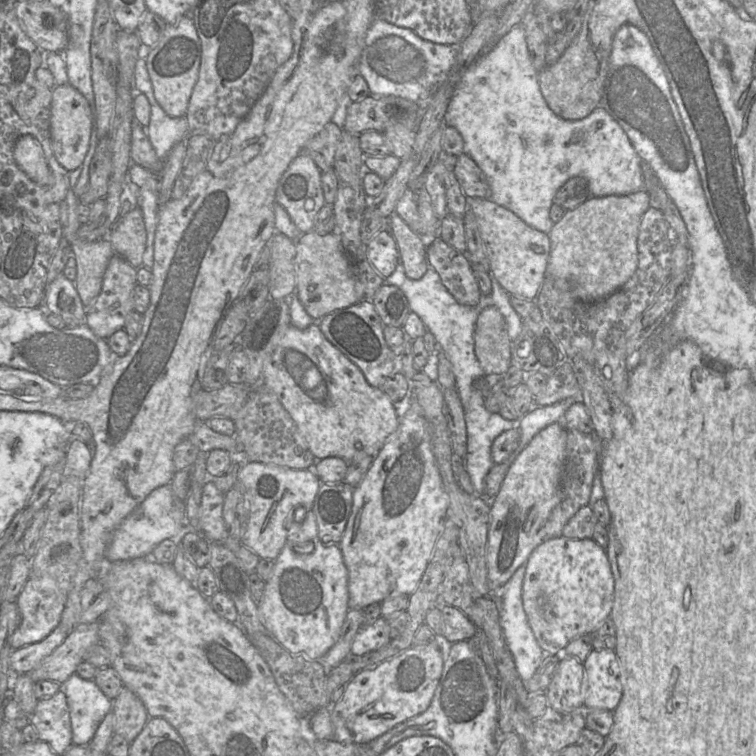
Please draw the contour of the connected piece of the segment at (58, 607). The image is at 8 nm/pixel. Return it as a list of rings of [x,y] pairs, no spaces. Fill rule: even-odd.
[[[29,576],[20,592],[16,604],[20,612],[21,623],[11,637],[13,650],[39,642],[46,638],[59,624],[65,607],[66,593],[50,576]]]

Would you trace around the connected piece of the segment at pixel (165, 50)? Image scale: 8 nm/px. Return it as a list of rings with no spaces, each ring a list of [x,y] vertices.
[[[182,15],[175,24],[167,24],[159,42],[144,49],[144,58],[158,104],[171,117],[185,116],[201,63],[201,42],[193,19]]]

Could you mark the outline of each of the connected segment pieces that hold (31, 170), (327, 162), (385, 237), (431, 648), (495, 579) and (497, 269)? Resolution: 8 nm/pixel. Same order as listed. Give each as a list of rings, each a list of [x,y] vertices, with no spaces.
[[[31,135],[20,136],[14,144],[13,155],[17,165],[35,183],[52,184],[52,175],[40,143]]]
[[[330,121],[307,142],[303,153],[308,154],[322,171],[334,169],[334,157],[342,133],[343,128]]]
[[[381,230],[367,245],[367,257],[374,269],[385,279],[399,263],[399,249],[390,231]]]
[[[438,641],[405,652],[358,672],[346,685],[343,697],[331,705],[334,740],[368,744],[395,726],[423,713],[439,683],[444,655]]]
[[[553,423],[537,433],[515,457],[496,497],[490,501],[489,529],[486,547],[487,580],[489,592],[501,588],[514,572],[526,564],[532,551],[544,540],[543,526],[553,508],[562,499],[562,475],[566,460],[567,429]]]
[[[488,198],[467,199],[485,245],[490,272],[510,296],[535,300],[547,275],[549,235],[528,226],[513,212]]]

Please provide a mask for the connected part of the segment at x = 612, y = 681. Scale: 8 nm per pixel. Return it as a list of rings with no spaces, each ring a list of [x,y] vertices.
[[[592,649],[583,662],[584,706],[614,711],[623,694],[620,662],[615,649]]]

